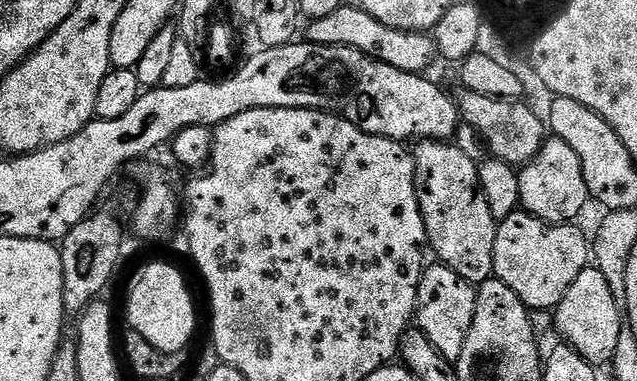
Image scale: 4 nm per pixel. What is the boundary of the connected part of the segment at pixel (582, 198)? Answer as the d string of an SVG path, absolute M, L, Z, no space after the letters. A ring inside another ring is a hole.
M556 138L546 139L538 153L520 169L519 194L521 195L520 207L530 216L545 220L548 224L567 224L576 221L578 219L576 216L584 210L585 203L590 203L591 200L587 182L583 182L583 166L579 162L579 154L575 154L575 150L567 146L567 142Z

